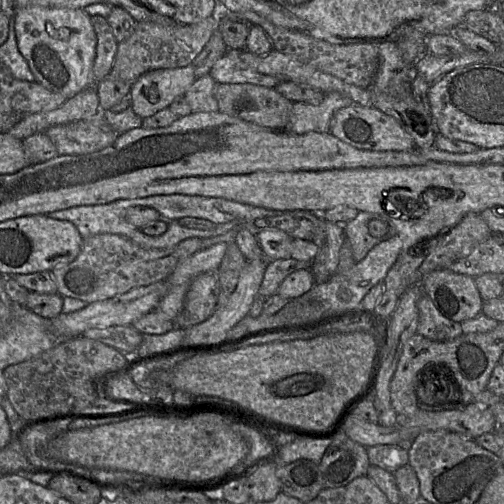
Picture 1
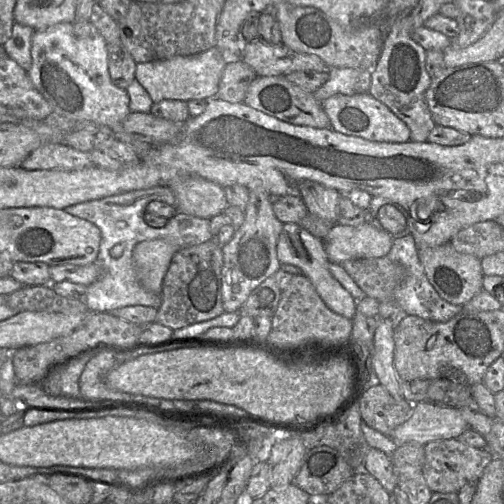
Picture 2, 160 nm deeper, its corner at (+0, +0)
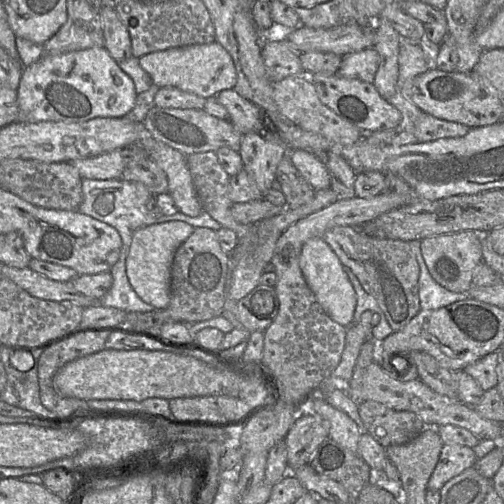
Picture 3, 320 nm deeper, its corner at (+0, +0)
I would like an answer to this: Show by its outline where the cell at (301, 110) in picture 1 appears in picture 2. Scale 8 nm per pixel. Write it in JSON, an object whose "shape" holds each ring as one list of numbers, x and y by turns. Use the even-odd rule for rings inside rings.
{"shape":[[331,68,329,78,313,94,315,99,322,103,325,99,335,95,347,96,363,94,369,91,372,71,359,68]]}

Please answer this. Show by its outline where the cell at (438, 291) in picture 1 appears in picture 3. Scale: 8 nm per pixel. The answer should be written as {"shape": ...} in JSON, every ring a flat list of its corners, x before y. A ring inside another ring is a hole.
{"shape":[[474,230,424,238,420,249,432,278,452,292,467,292,477,265,483,260,483,239]]}

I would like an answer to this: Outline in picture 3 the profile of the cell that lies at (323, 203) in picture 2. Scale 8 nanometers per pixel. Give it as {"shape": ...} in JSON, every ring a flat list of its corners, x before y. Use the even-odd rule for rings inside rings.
{"shape":[[289,150,289,157,295,168,314,191,330,187,331,178,327,167,309,150]]}

